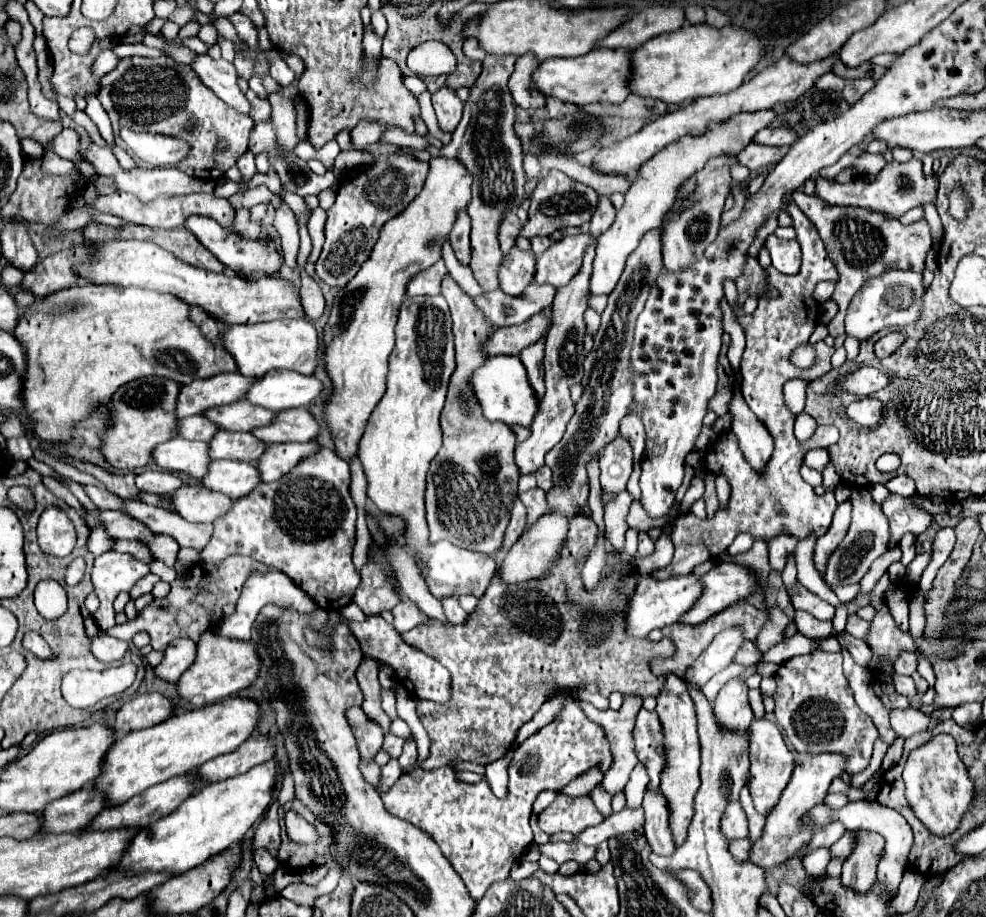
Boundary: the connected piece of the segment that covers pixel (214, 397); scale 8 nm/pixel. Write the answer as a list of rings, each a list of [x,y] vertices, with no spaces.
[[[238,372],[234,374],[218,374],[204,380],[194,380],[190,384],[180,386],[176,416],[186,418],[192,414],[202,414],[208,408],[230,404],[242,400],[250,388],[254,378],[246,378]]]

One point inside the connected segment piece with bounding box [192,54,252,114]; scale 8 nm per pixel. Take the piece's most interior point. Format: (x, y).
(218, 75)

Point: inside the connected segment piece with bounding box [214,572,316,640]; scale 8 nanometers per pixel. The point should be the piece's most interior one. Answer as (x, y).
(261, 588)

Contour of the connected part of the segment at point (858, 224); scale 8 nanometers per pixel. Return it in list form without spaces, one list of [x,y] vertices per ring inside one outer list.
[[[794,192],[792,202],[810,218],[810,222],[816,226],[820,238],[826,244],[826,252],[830,260],[834,262],[840,278],[836,282],[834,300],[838,302],[838,314],[828,324],[830,336],[844,334],[844,318],[846,308],[852,300],[852,296],[874,276],[882,274],[884,270],[898,268],[898,270],[924,270],[924,260],[928,250],[932,248],[932,236],[926,220],[914,222],[910,226],[904,226],[898,222],[898,218],[882,216],[880,212],[870,212],[868,208],[842,208],[832,206],[820,200],[820,196],[808,196],[804,192]]]

